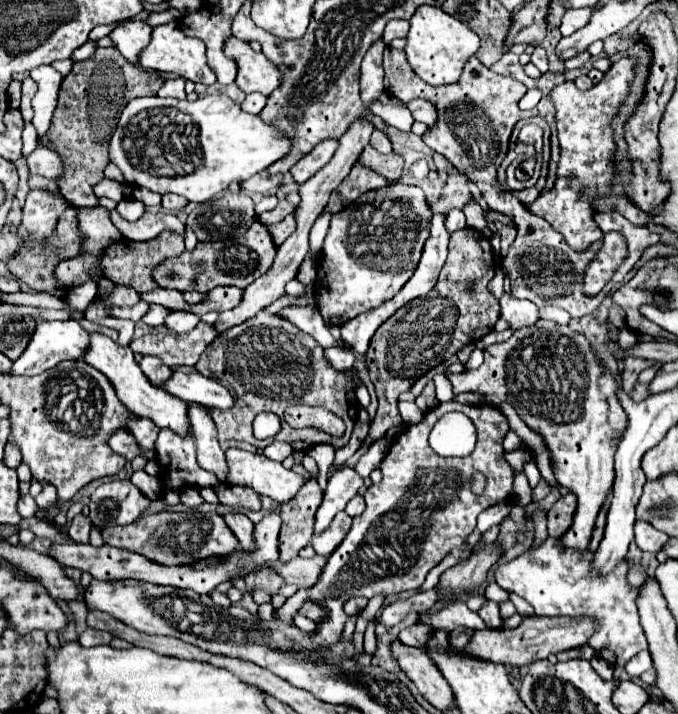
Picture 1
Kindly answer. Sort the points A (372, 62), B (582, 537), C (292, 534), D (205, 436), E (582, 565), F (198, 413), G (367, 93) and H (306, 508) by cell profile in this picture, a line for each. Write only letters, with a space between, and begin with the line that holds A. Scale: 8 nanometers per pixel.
A G
B
C H
D F
E

